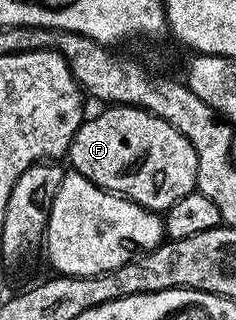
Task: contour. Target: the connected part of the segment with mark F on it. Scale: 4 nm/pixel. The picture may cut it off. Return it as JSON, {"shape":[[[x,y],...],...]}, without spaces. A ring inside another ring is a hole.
{"shape":[[[109,104],[102,110],[105,111],[94,118],[86,117],[75,132],[67,155],[67,161],[70,162],[68,165],[72,169],[87,176],[87,180],[91,180],[99,188],[120,194],[154,212],[169,210],[171,204],[197,190],[199,160],[195,156],[195,148],[191,148],[191,140],[187,140],[187,136],[183,136],[179,128],[140,106]]]}

